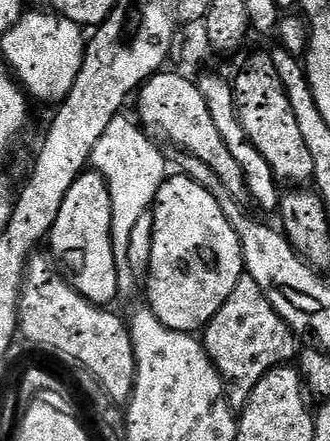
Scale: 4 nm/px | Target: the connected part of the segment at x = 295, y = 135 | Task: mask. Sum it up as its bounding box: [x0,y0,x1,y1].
[232,54,314,185]

